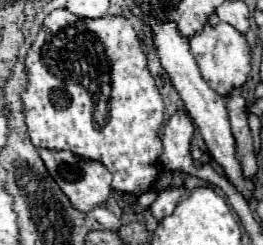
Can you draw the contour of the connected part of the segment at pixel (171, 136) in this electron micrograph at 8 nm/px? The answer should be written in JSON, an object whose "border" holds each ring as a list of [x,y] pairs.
{"border":[[[178,110],[176,114],[170,116],[164,128],[164,136],[162,136],[164,152],[160,156],[160,162],[164,168],[182,170],[188,174],[196,172],[192,164],[192,156],[190,156],[192,134],[194,134],[194,126],[184,110]]]}

